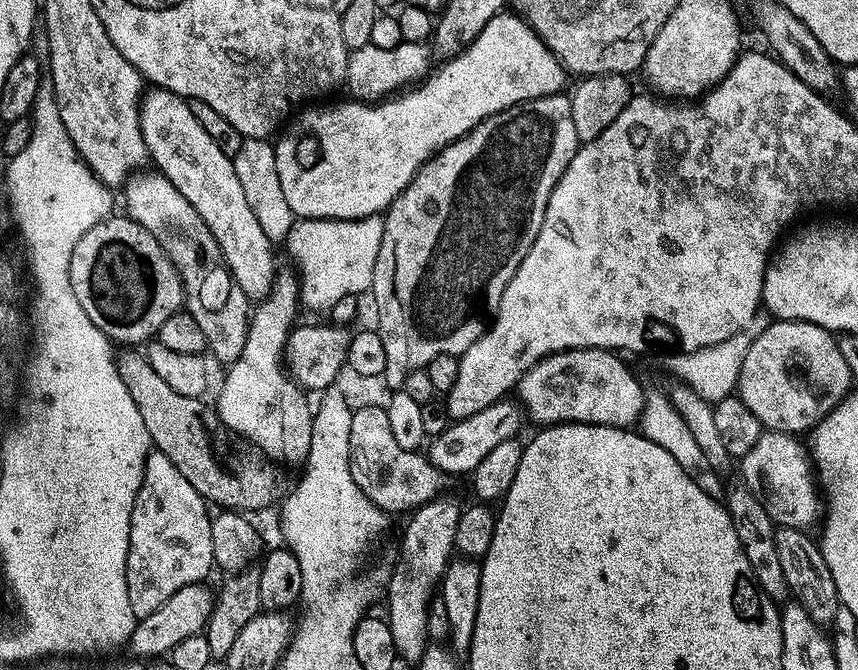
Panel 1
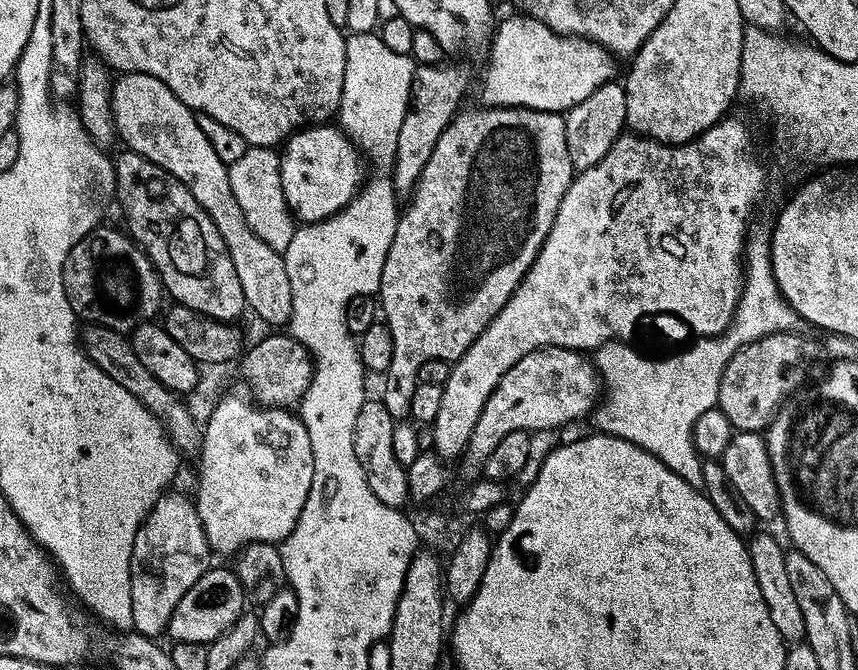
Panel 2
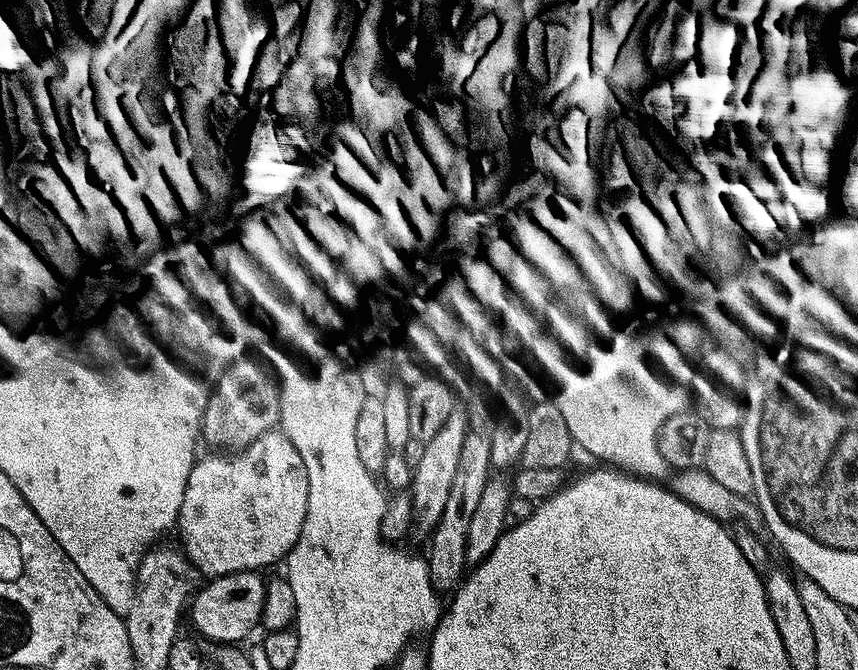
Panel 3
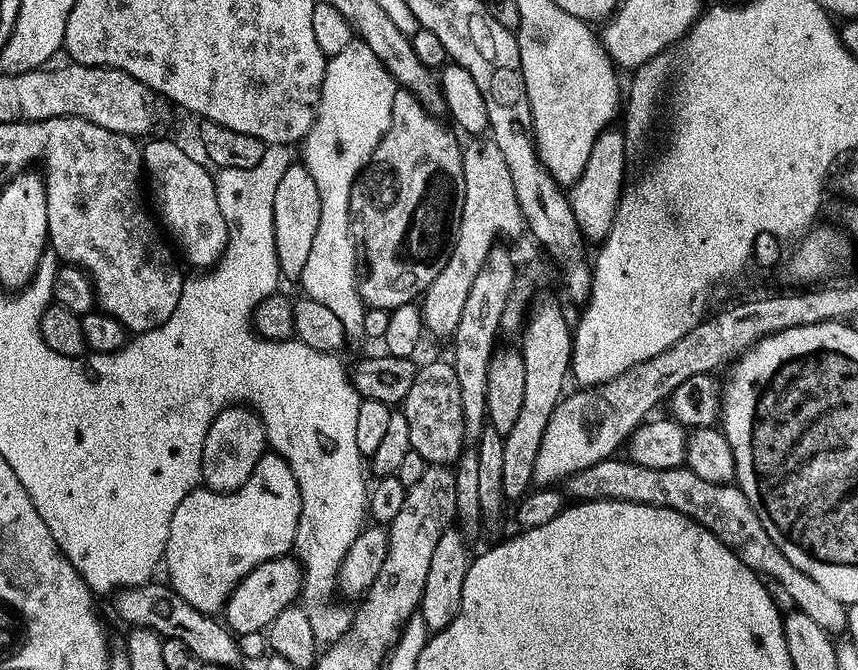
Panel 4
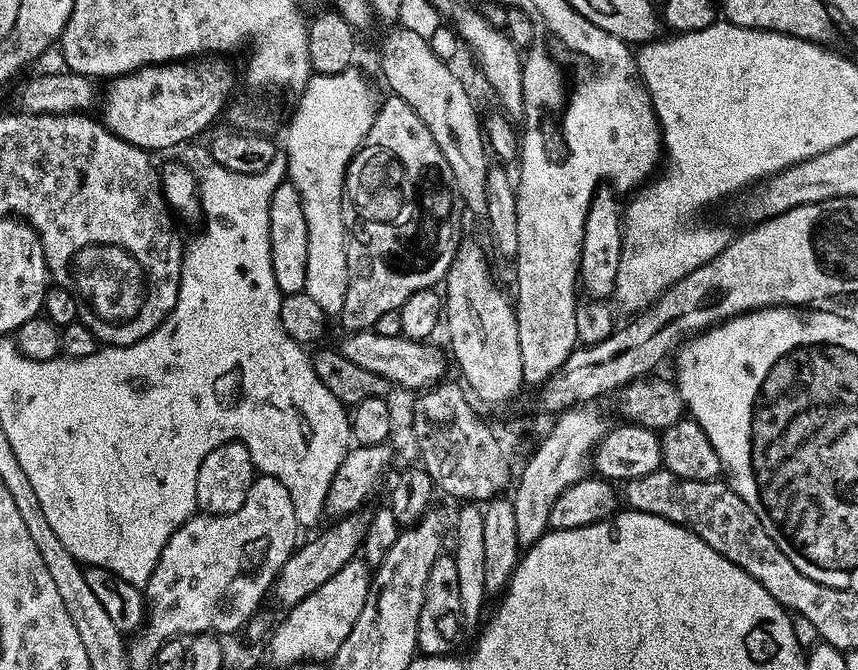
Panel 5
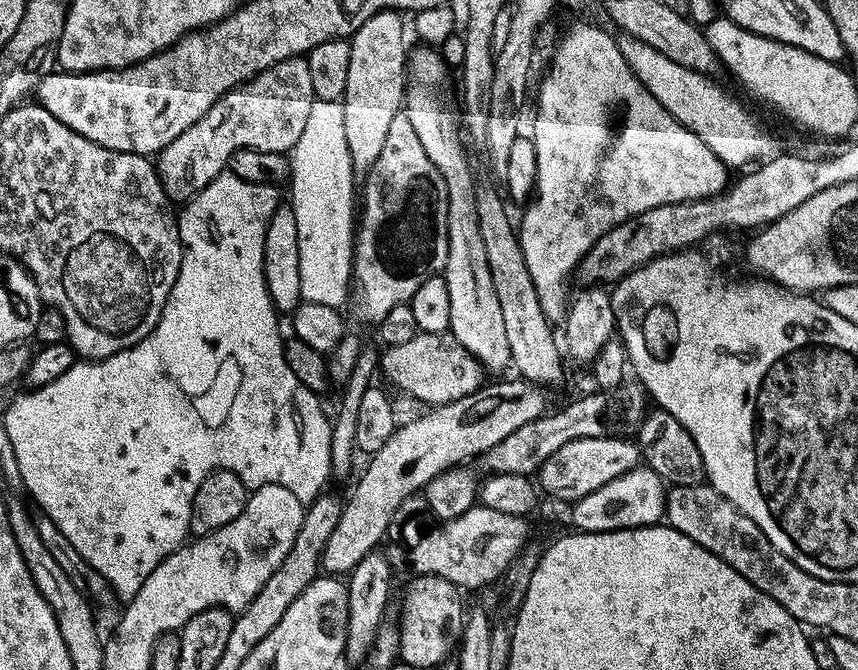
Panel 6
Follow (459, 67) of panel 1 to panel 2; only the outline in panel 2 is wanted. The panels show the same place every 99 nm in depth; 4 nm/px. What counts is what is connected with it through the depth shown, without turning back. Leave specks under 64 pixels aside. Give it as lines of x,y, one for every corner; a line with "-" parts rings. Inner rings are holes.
515,15
495,25
488,65
484,68
484,89
480,92
485,105
567,114
578,102
594,94
598,86
615,77
612,75
617,61
601,44
561,36
532,16
-
328,122
314,124
301,128
298,133
299,139
304,139
304,148
308,151
308,164
312,167
312,172
281,171
284,204
297,221
325,220
343,211
361,187
361,153
339,127
331,128
332,126

